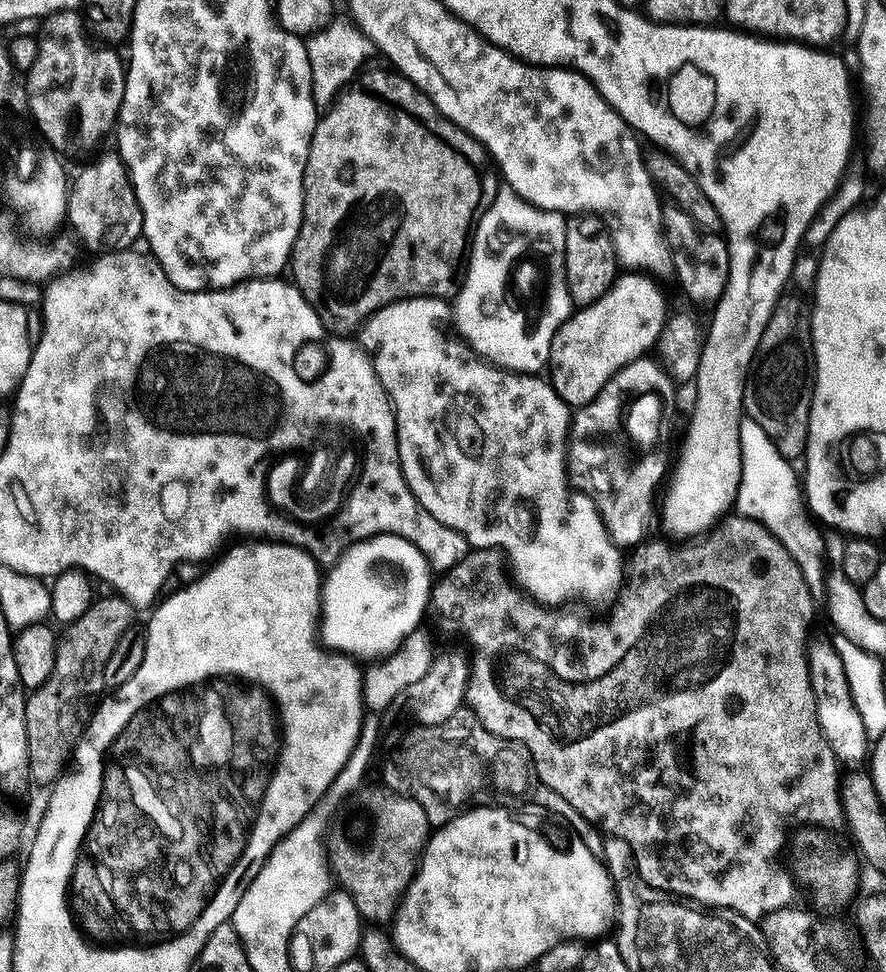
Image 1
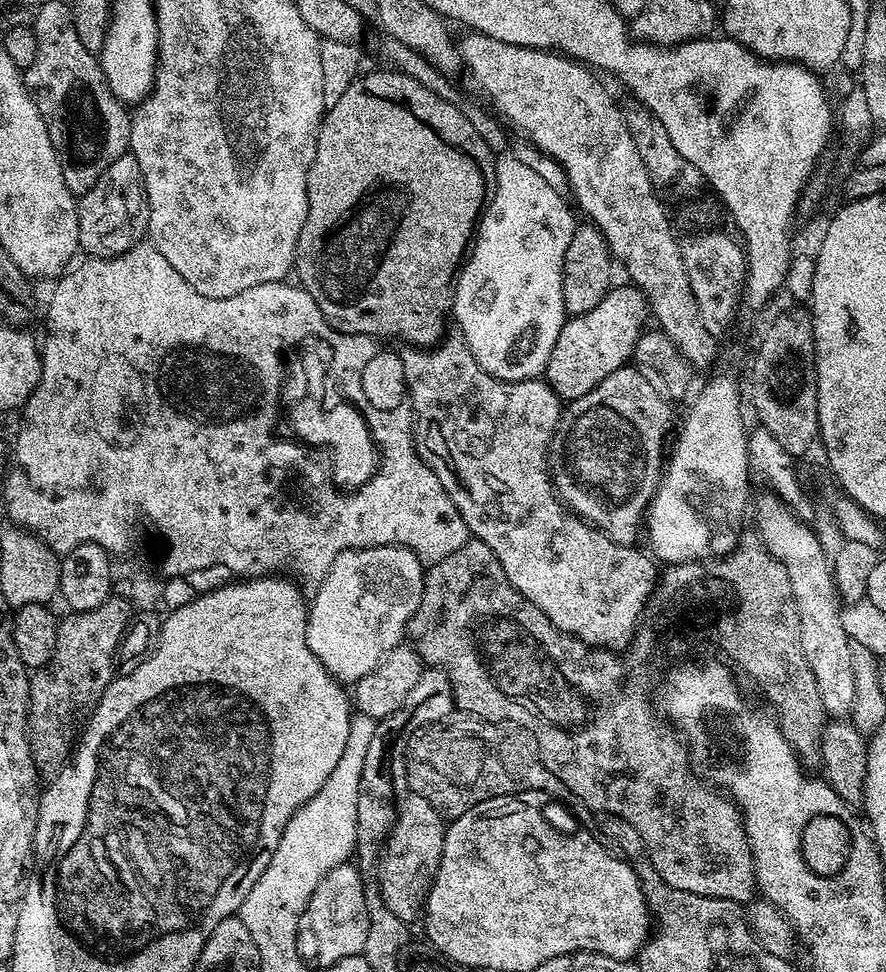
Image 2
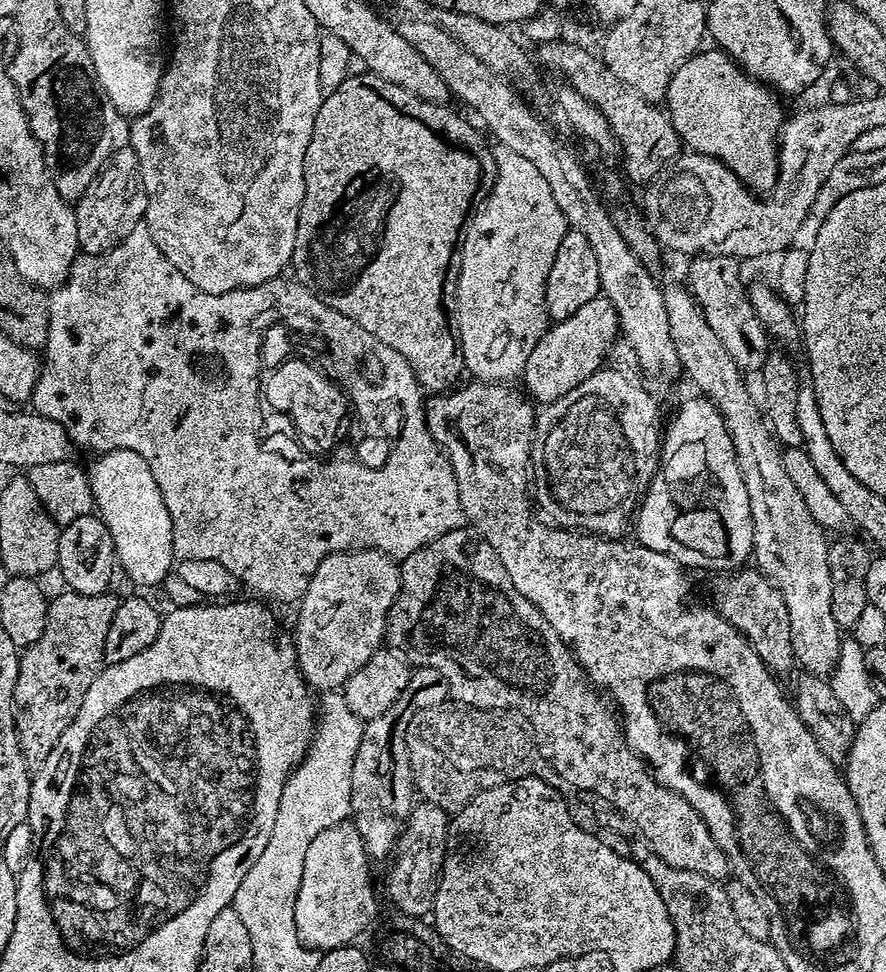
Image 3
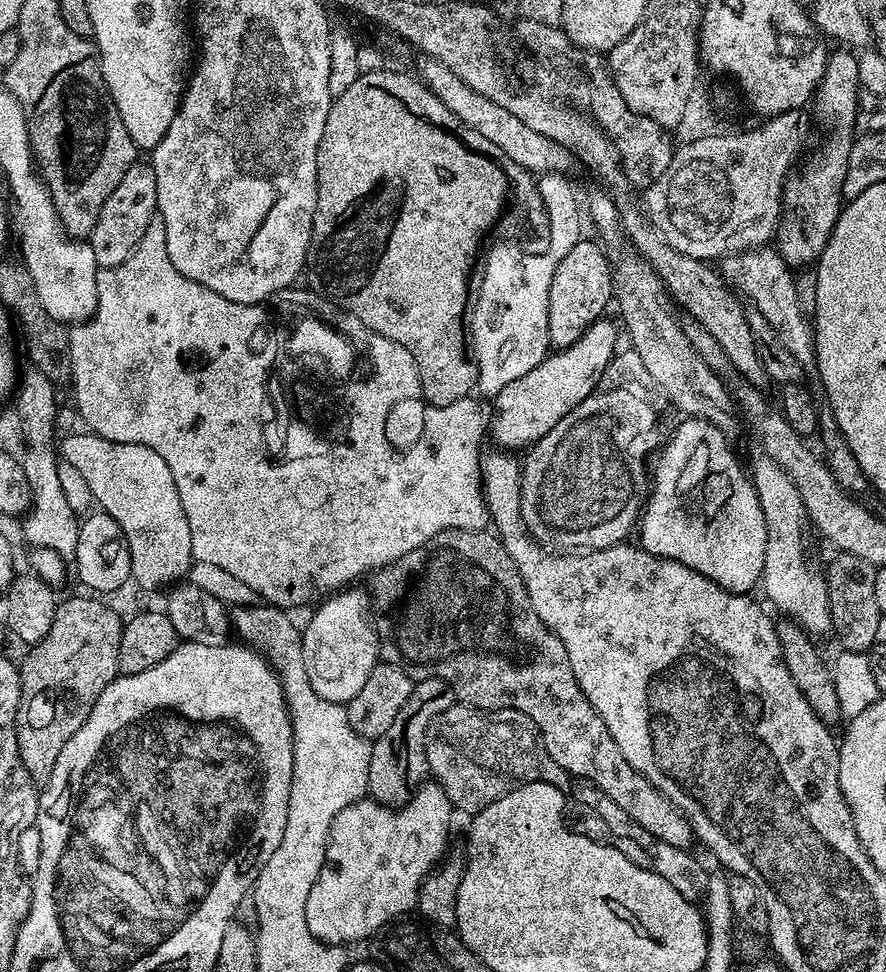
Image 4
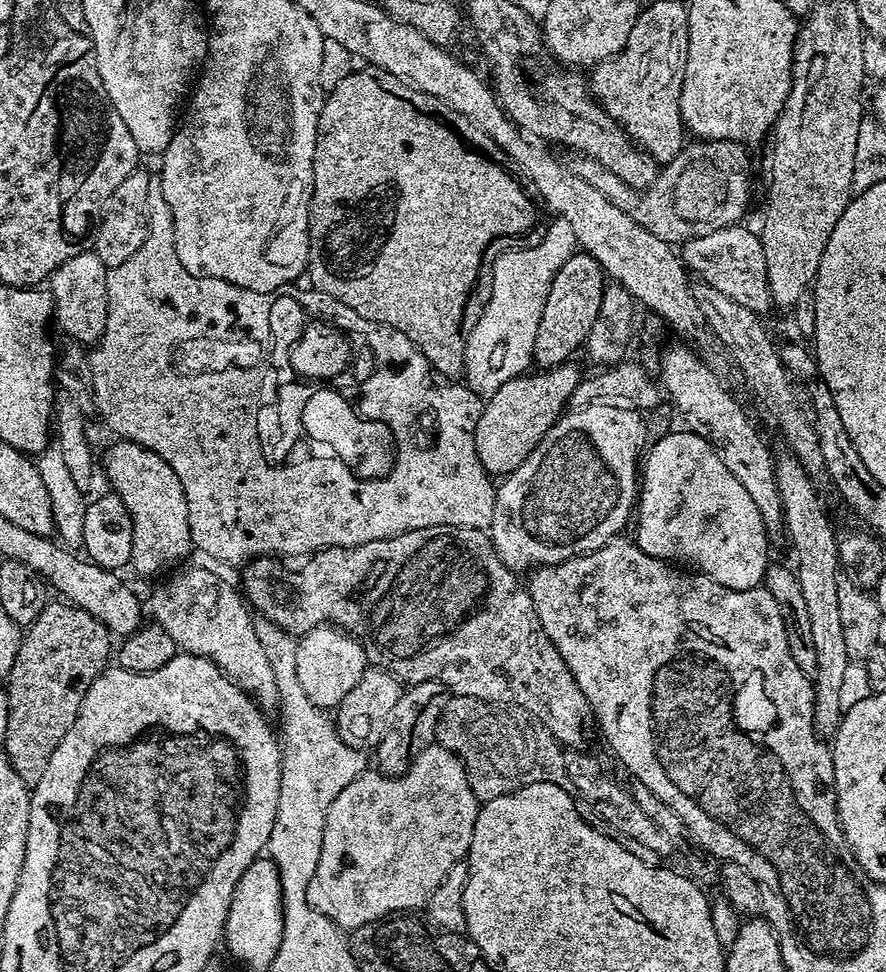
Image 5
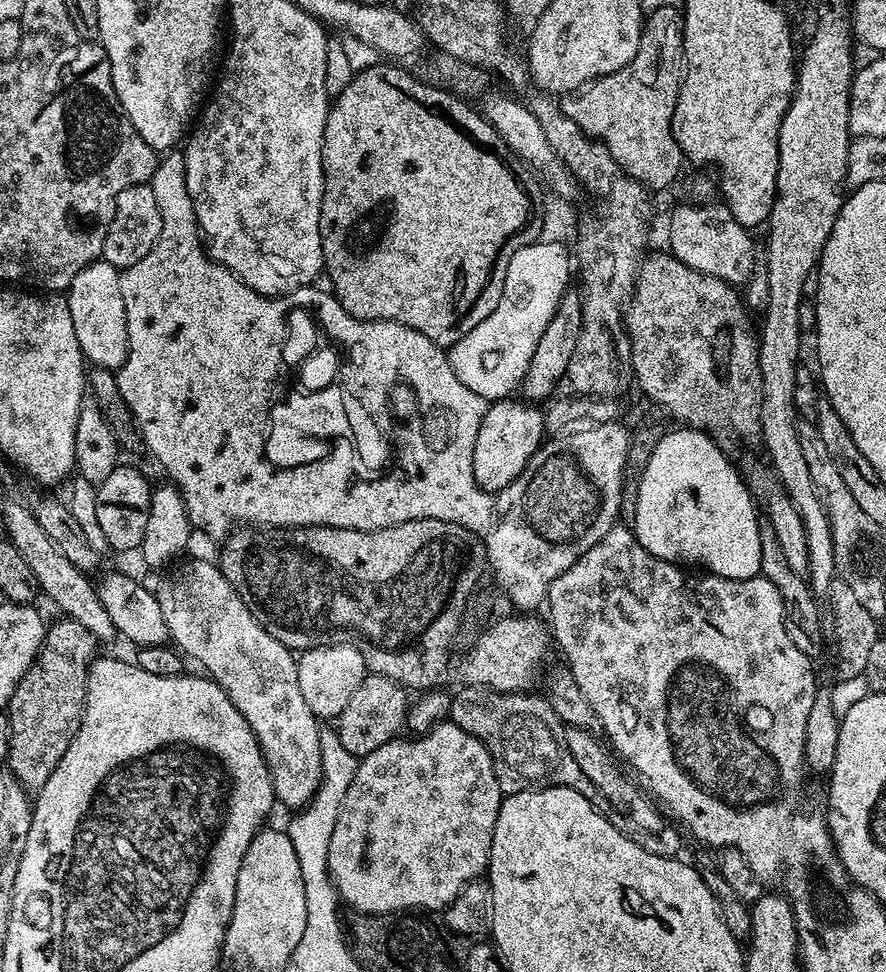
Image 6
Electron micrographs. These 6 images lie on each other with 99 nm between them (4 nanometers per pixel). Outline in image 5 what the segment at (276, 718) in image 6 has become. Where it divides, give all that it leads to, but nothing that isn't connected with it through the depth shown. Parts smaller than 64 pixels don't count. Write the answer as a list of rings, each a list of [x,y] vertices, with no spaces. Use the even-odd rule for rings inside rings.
[[[183,568],[173,571],[173,576],[165,584],[153,590],[151,619],[174,638],[181,653],[201,656],[217,664],[229,680],[239,684],[261,705],[275,705],[278,693],[274,670],[270,668],[262,642],[254,632],[254,616],[241,593],[237,589],[236,593],[222,577],[215,576],[208,568]]]

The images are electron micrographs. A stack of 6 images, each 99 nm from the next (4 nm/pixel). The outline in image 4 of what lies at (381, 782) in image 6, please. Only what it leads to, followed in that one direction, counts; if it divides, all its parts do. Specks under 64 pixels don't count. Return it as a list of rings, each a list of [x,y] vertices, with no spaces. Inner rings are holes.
[[[431,782],[421,783],[420,787],[412,793],[412,799],[404,805],[403,808],[391,809],[384,807],[383,804],[377,804],[371,798],[361,798],[355,804],[346,806],[334,818],[334,822],[328,831],[328,845],[324,851],[324,865],[322,866],[318,878],[314,882],[314,886],[310,890],[310,894],[306,898],[306,922],[308,929],[312,931],[313,936],[317,940],[325,942],[344,942],[340,940],[364,940],[367,941],[369,937],[380,931],[381,928],[391,925],[397,918],[403,917],[405,914],[417,907],[418,897],[420,894],[420,886],[430,873],[445,859],[444,851],[448,848],[448,831],[452,828],[452,812],[454,813],[454,805],[448,799],[444,789],[440,787],[439,783]]]

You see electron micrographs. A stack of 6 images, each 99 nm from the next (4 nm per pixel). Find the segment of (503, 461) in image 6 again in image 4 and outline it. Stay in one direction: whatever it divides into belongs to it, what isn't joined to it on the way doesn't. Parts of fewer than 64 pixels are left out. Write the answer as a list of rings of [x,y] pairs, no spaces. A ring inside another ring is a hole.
[[[597,318],[571,344],[545,356],[542,363],[530,370],[530,374],[522,374],[522,378],[514,378],[514,382],[502,386],[502,390],[494,398],[496,413],[490,416],[490,432],[492,428],[493,438],[500,443],[497,445],[504,450],[524,450],[538,443],[575,404],[581,404],[586,397],[592,395],[601,383],[601,376],[607,370],[617,348],[615,326],[608,318]]]

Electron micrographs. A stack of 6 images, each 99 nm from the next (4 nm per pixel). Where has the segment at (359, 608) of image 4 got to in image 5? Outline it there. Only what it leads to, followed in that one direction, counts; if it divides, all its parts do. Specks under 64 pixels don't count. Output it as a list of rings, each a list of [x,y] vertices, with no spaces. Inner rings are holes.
[[[318,626],[312,632],[299,637],[298,650],[298,683],[306,698],[314,702],[314,706],[325,710],[334,710],[358,686],[362,674],[366,670],[364,651],[353,636],[332,626]]]

